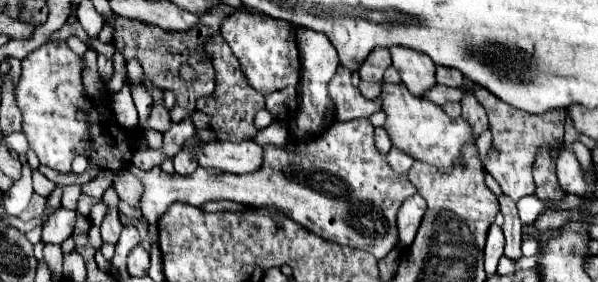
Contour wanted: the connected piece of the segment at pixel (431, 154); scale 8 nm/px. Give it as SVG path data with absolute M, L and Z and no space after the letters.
M384 84L382 86L382 104L386 112L386 132L390 134L390 140L394 146L410 154L414 160L428 162L444 172L450 172L456 164L456 160L462 154L462 148L470 142L474 142L474 132L468 120L462 116L454 118L448 116L442 106L430 104L428 100L412 96L404 86L398 84Z

